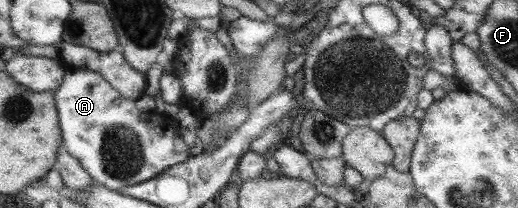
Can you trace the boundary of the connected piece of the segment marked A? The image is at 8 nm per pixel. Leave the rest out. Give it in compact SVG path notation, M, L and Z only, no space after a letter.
M66 70L54 99L63 145L68 154L82 164L95 183L112 191L118 192L123 187L152 179L176 163L184 162L190 156L190 149L183 141L175 119L156 111L142 113L136 108L134 100L126 99L124 95L115 91L98 73L89 70Z

